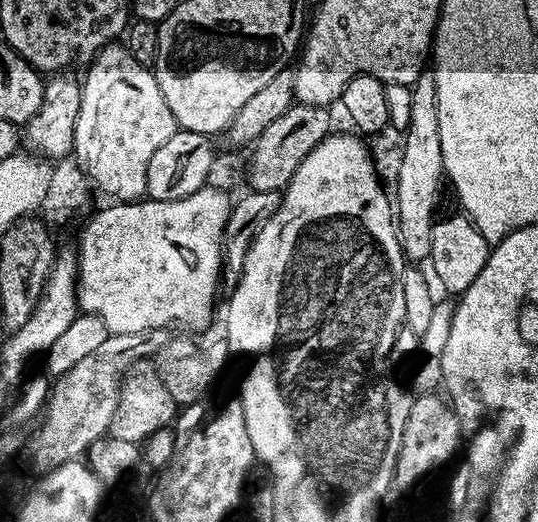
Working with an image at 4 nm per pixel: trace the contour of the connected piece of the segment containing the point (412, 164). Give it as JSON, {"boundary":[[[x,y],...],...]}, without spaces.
{"boundary":[[[432,70],[422,71],[411,85],[411,125],[403,133],[401,160],[397,163],[397,195],[395,191],[395,222],[401,241],[401,251],[410,264],[428,260],[431,253],[431,233],[437,202],[441,199],[441,186],[447,176],[443,165],[443,145],[439,142],[439,105]]]}

